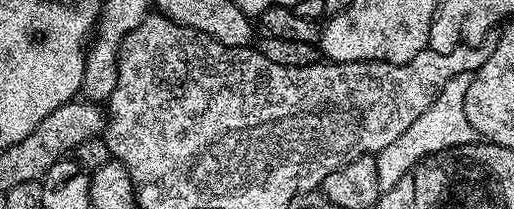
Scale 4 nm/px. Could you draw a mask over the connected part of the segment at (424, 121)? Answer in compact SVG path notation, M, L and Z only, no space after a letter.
M473 75L454 77L451 81L454 88L448 87L448 94L444 98L437 96L432 106L428 106L428 110L424 110L424 114L420 114L420 118L416 118L416 122L412 122L412 126L408 126L408 130L404 130L396 142L392 142L392 146L384 146L384 150L377 153L376 170L382 189L396 186L402 178L411 175L422 161L440 152L475 143L474 127L472 122L468 122L468 114L464 114L464 98L468 94L468 86L472 86L474 81Z

